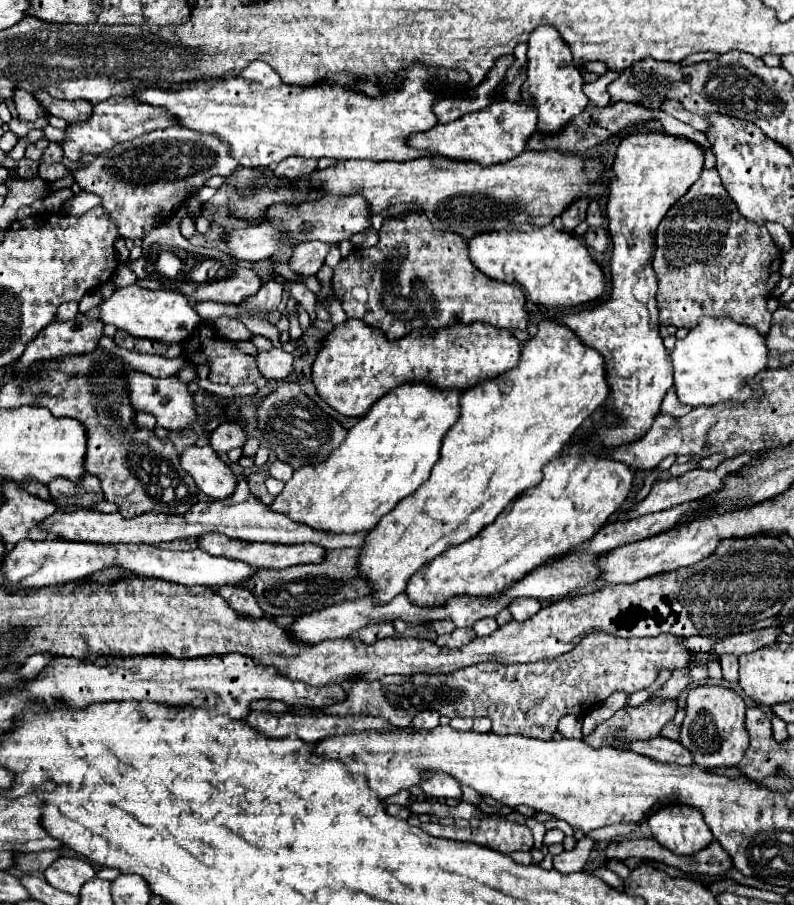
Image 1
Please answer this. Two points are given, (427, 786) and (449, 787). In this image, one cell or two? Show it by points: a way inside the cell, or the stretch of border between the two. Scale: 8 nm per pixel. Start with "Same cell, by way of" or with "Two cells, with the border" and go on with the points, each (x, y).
Same cell, by way of (429, 789)

